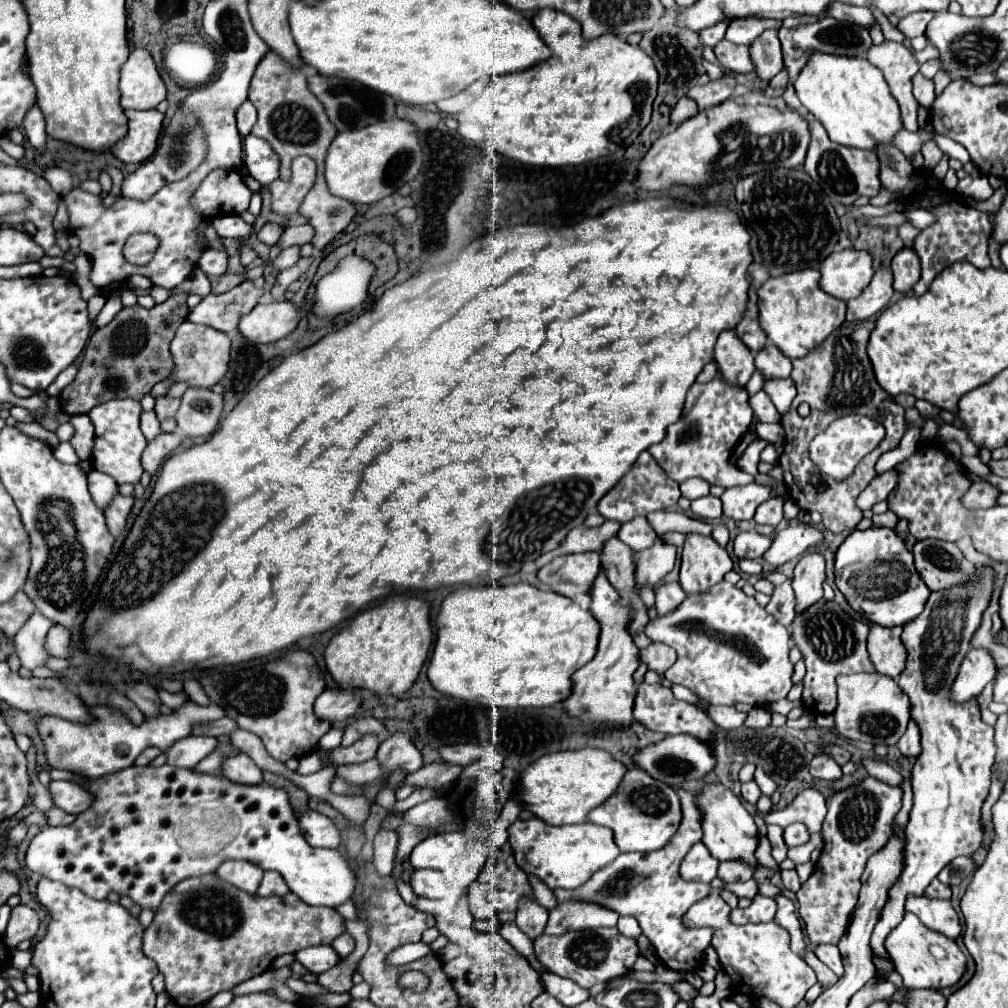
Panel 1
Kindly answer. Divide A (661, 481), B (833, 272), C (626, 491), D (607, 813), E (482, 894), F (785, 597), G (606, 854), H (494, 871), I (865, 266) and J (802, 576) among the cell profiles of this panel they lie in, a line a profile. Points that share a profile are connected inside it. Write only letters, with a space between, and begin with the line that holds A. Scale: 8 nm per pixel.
A C
B I
D
E H
F
G
J

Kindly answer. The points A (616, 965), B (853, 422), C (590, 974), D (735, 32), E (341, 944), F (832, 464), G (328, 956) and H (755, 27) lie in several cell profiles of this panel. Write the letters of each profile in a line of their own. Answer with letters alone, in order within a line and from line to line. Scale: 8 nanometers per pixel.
A C
B F
D H
E
G

